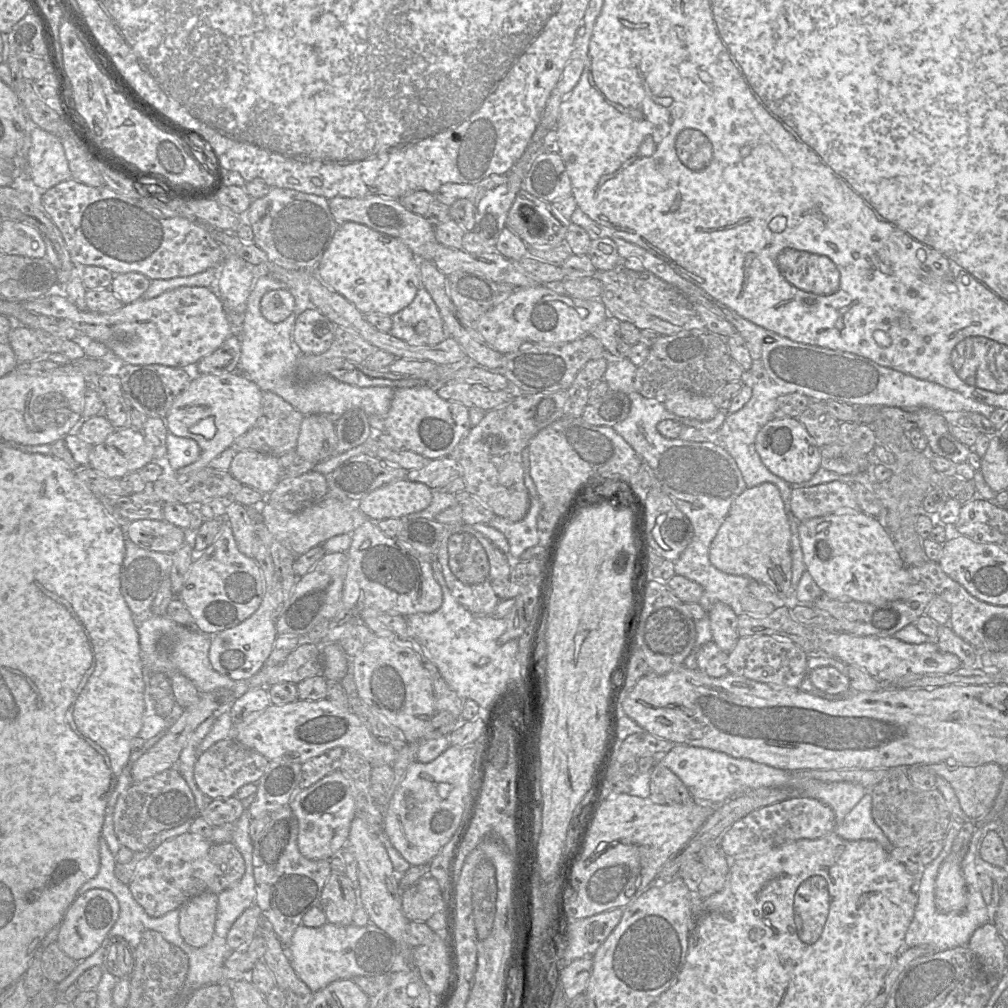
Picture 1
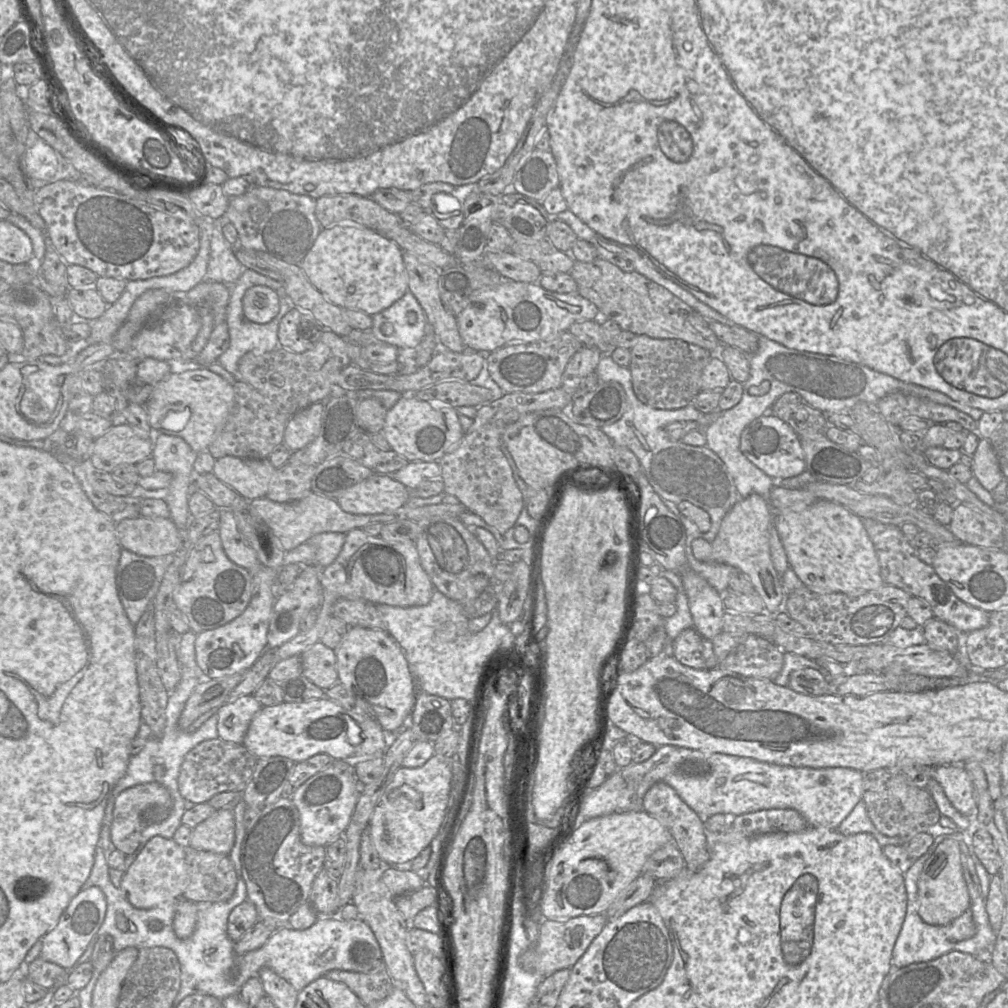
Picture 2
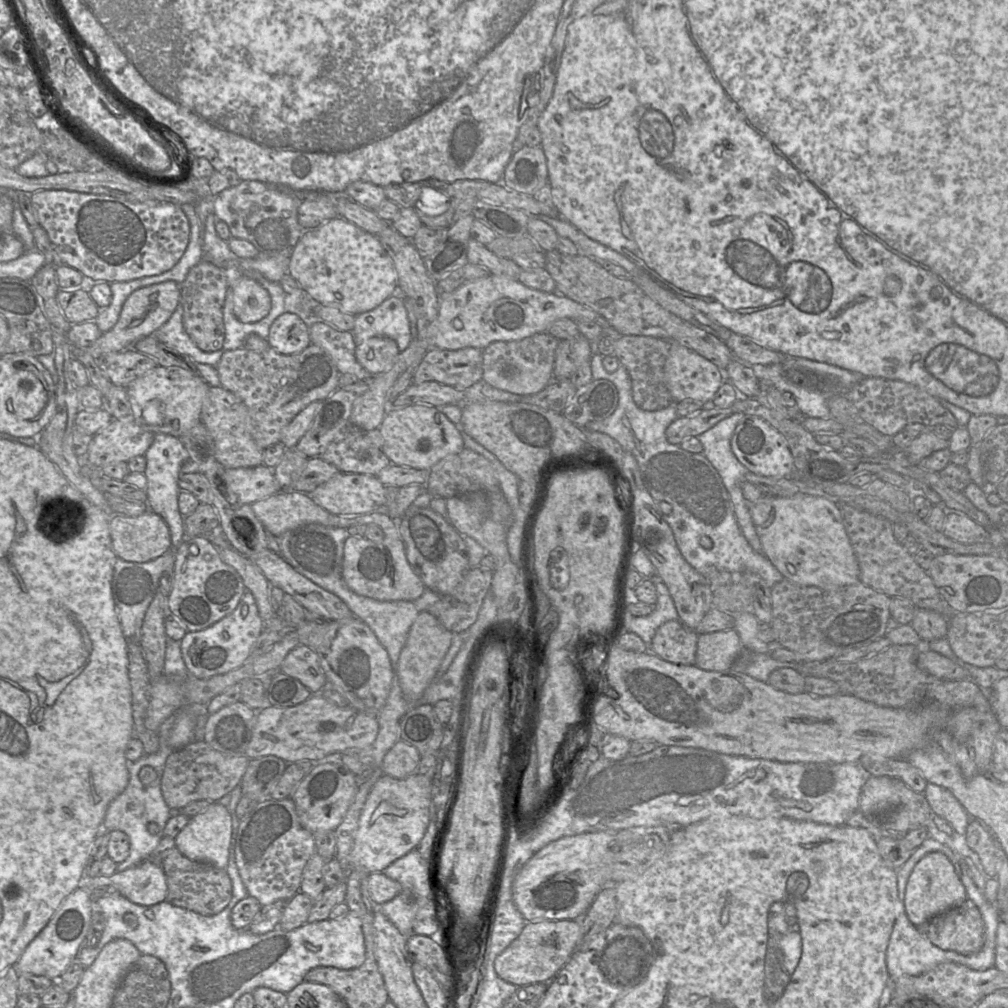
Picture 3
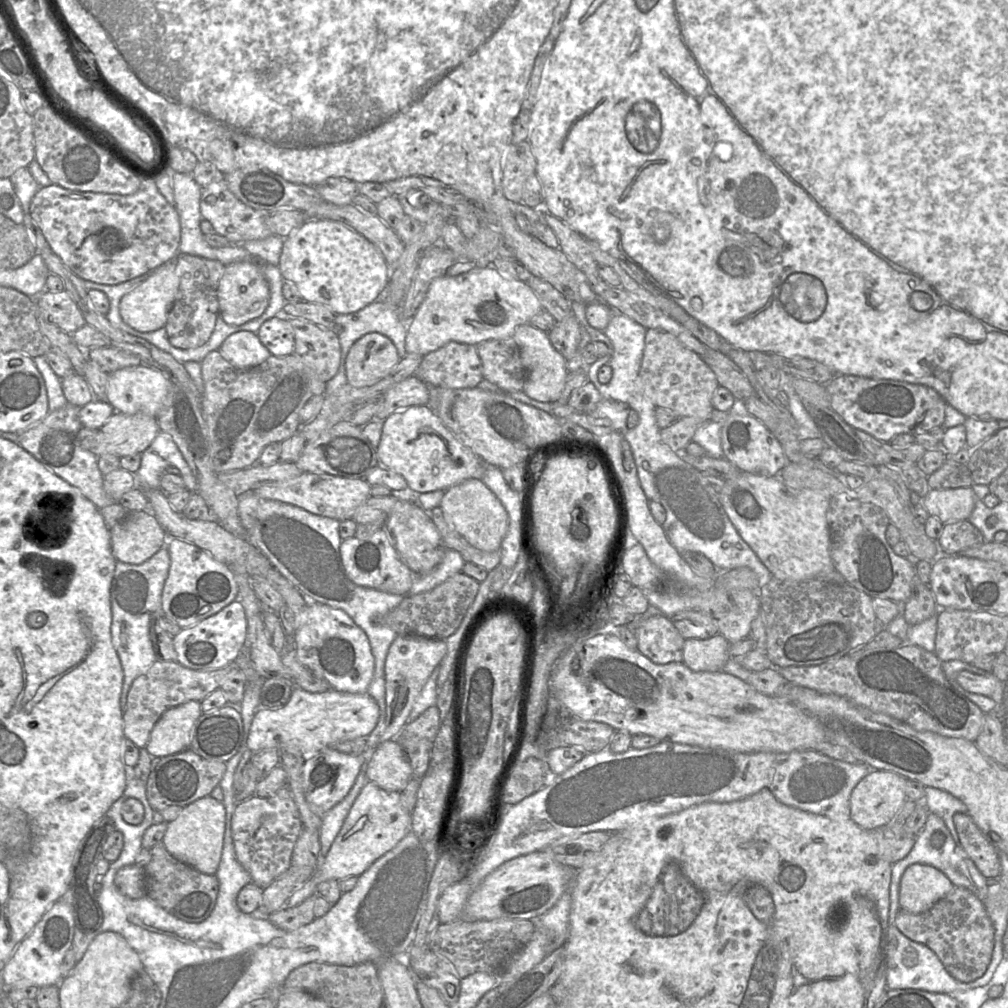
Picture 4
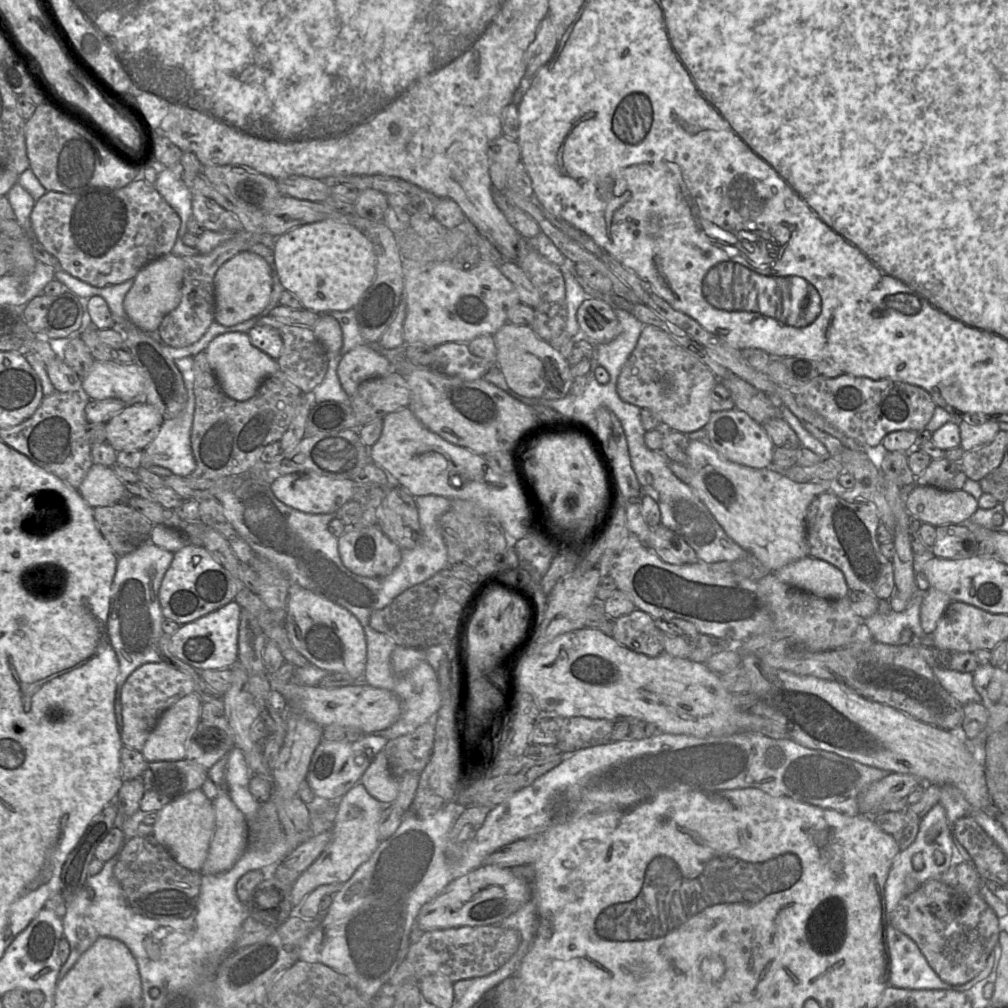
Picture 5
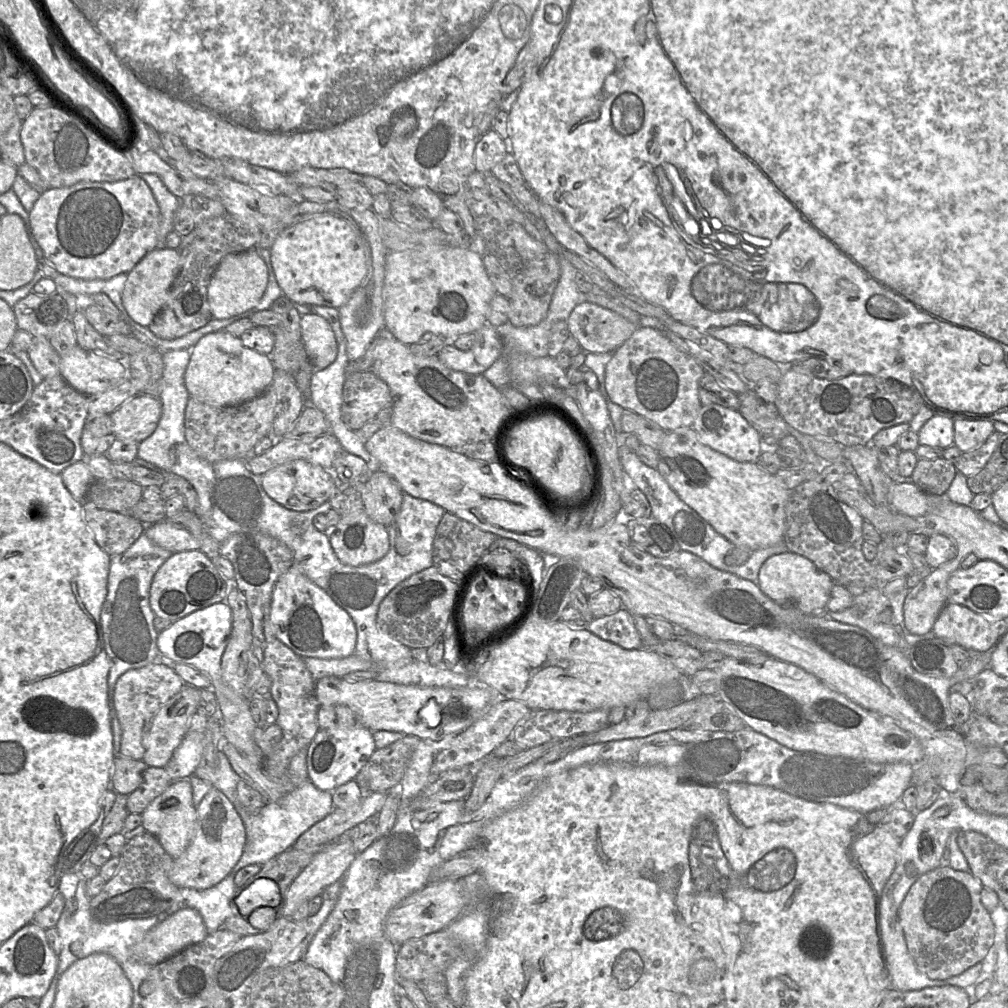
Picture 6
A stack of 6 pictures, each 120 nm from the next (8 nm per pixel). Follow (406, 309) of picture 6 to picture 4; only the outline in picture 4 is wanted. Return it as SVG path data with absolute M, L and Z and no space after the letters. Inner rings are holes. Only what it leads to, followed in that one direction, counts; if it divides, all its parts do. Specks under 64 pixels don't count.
M492 266L476 267L468 273L434 279L413 318L407 323L407 354L425 356L449 342L478 343L508 339L517 327L528 324L542 309L533 290L525 283L505 276Z

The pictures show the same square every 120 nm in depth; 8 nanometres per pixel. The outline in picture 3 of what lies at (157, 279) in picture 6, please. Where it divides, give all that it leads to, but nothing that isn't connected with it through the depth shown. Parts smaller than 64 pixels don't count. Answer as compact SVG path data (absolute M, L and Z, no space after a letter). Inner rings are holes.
M165 281L135 290L123 304L120 317L114 327L104 332L87 350L96 359L106 353L132 348L136 341L152 335L163 326L173 315L179 303L179 284L174 281Z

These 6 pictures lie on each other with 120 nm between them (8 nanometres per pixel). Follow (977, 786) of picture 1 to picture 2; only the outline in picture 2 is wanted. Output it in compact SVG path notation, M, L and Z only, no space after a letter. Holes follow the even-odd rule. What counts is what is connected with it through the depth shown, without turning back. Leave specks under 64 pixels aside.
M962 765L930 767L932 779L937 780L952 805L963 815L974 817L976 801L970 775Z

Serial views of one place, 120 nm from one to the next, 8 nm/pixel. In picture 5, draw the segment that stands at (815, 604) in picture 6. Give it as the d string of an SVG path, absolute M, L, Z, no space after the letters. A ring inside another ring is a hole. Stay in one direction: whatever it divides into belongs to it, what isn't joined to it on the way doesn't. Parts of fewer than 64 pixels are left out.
M811 556L772 572L781 582L821 598L841 599L850 592L845 577L838 568Z

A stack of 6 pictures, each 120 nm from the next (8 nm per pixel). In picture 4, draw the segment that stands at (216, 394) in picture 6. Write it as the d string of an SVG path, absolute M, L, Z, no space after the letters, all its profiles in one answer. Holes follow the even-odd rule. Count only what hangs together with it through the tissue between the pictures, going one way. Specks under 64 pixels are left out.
M239 331L227 337L218 350L222 357L239 369L248 369L266 361L272 354L250 331Z

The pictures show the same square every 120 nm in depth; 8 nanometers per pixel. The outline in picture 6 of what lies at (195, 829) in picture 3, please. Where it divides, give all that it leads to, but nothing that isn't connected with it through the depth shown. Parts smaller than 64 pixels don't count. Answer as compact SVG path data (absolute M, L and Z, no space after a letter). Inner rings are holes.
M189 778L173 781L147 806L141 816L142 826L159 840L165 851L174 860L180 857L192 841L196 829L197 812Z

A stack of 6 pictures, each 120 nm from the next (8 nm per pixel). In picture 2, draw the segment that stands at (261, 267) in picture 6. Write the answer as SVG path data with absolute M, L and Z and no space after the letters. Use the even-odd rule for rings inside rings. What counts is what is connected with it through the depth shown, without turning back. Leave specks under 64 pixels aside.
M253 286L243 297L245 317L255 323L265 324L278 314L280 300L277 292L266 286Z

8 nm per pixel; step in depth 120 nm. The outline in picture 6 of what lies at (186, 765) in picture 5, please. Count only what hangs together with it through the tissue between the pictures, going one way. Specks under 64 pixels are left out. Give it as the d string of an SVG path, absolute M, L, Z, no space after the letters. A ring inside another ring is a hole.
M147 767L139 787L127 797L129 814L142 814L147 806L161 795L173 780L164 767Z

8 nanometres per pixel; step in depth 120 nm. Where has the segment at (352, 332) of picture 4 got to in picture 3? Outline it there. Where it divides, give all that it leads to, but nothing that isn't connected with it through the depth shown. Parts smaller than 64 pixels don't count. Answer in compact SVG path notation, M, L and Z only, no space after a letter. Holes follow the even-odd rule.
M397 291L376 308L354 315L351 331L356 346L375 336L394 340L399 352L404 351L412 340L407 311L402 294Z

